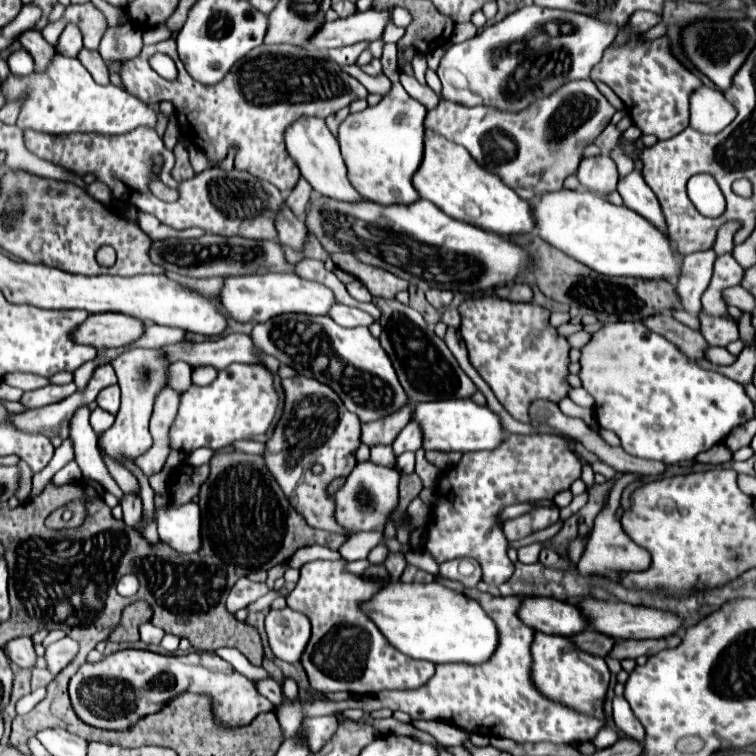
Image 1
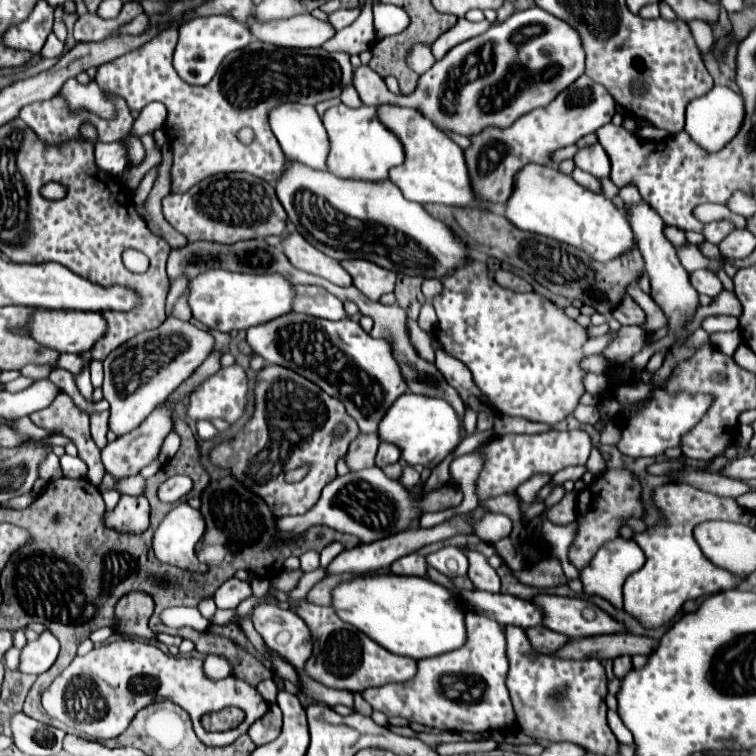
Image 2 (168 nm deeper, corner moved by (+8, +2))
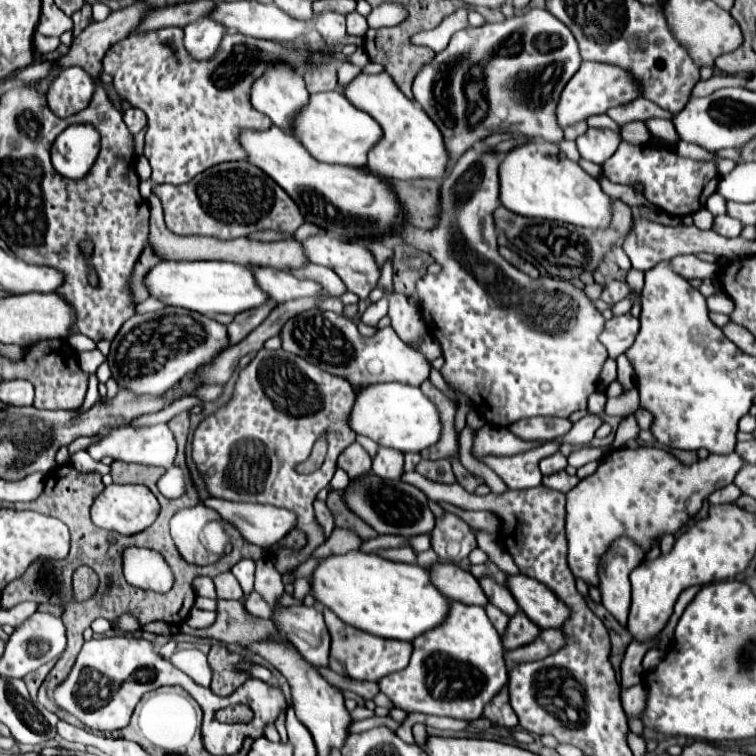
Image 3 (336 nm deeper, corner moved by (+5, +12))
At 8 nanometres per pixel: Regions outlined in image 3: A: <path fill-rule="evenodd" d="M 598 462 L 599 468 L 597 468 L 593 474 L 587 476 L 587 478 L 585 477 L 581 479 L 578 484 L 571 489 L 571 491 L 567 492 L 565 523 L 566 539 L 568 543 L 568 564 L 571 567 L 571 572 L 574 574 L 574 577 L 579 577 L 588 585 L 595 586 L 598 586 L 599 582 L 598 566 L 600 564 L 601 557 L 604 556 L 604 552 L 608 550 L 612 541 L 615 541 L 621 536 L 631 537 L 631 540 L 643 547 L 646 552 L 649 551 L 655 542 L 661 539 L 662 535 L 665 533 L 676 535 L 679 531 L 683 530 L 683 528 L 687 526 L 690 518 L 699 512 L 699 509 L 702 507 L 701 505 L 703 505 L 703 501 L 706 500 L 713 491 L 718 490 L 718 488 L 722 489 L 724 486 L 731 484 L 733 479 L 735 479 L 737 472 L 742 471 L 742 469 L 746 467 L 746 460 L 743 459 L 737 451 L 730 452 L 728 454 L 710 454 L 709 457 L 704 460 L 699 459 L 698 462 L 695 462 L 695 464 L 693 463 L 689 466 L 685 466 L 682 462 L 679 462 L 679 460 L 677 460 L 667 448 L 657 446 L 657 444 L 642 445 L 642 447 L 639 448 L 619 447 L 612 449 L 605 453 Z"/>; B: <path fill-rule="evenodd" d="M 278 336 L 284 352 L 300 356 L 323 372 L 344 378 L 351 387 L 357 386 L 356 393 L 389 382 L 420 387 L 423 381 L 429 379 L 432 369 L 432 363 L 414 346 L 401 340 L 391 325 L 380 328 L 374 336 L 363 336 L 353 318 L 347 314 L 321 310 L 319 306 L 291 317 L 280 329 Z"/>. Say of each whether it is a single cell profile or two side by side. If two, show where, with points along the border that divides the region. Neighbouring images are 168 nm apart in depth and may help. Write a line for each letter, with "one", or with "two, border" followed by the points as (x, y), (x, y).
A: one
B: one

